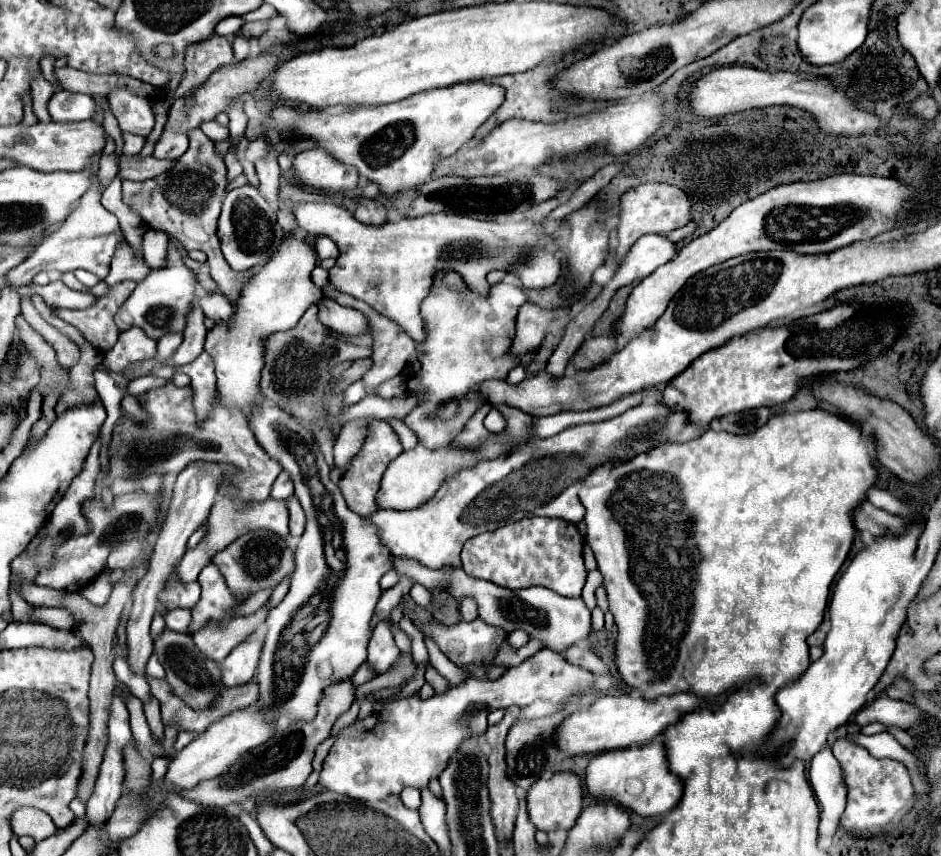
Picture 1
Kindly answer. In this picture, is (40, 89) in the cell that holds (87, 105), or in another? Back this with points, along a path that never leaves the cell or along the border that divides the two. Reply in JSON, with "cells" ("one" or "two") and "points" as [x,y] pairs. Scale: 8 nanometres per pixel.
{"cells":"two","points":[[52,121],[52,117],[48,114],[47,105],[55,92]]}

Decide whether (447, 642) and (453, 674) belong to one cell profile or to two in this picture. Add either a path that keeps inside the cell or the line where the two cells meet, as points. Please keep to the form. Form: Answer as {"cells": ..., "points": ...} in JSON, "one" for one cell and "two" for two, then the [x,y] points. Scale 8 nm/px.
{"cells":"two","points":[[425,636],[433,639],[437,647],[457,667],[467,670]]}

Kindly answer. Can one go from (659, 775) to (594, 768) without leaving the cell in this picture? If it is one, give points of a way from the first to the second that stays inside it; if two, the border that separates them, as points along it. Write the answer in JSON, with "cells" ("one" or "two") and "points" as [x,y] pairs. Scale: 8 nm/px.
{"cells":"one","points":[[652,768]]}

